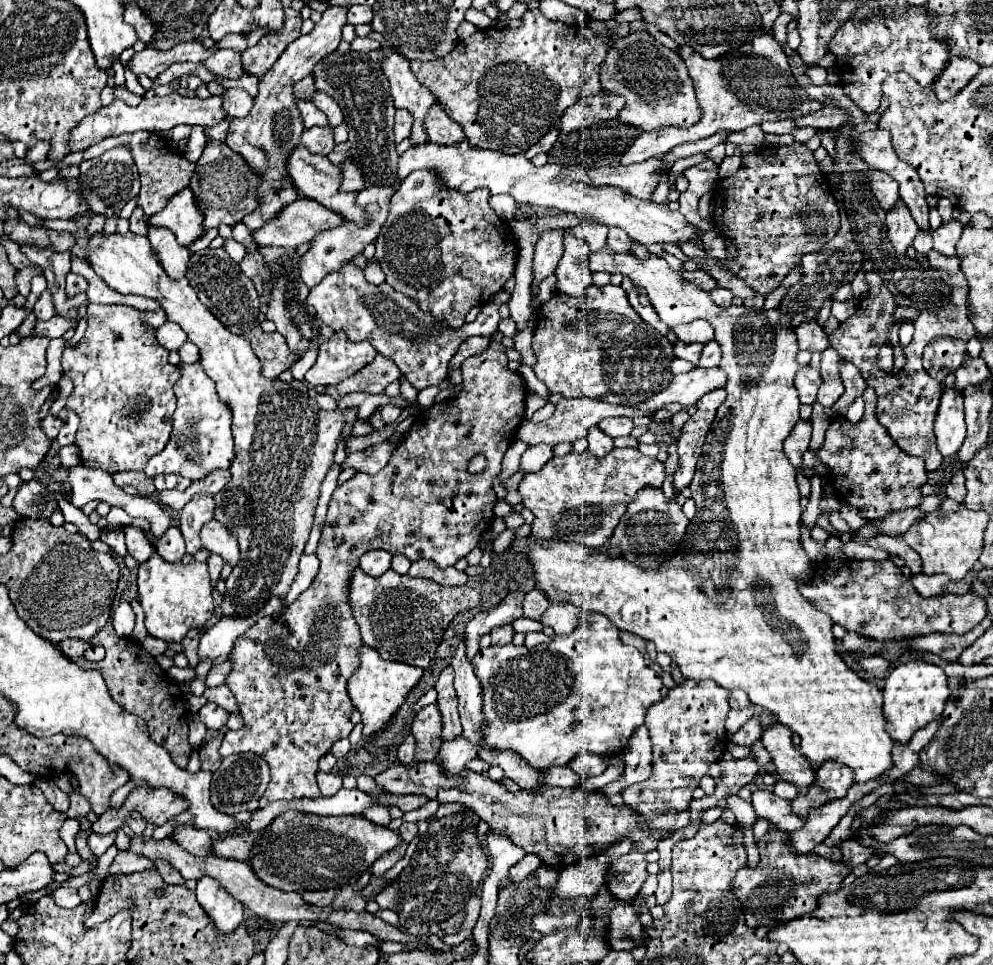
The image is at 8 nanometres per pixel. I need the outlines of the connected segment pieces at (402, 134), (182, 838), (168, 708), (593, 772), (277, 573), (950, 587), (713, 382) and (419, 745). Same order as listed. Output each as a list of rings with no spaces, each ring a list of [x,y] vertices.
[[[408,109],[396,111],[396,115],[394,115],[394,139],[396,139],[396,143],[410,137],[412,123],[414,123],[414,117],[412,117],[412,113],[408,113]]]
[[[178,825],[172,833],[172,839],[176,839],[188,853],[196,855],[196,857],[204,857],[210,855],[210,847],[208,841],[214,837],[214,831],[202,831],[202,829],[192,829],[190,825]]]
[[[110,623],[90,641],[90,645],[102,645],[106,649],[106,657],[102,661],[88,661],[84,657],[84,651],[88,649],[86,641],[72,639],[72,641],[58,643],[60,651],[64,651],[78,665],[88,665],[88,669],[98,669],[104,675],[104,681],[108,685],[112,699],[124,709],[130,709],[130,713],[140,715],[148,725],[152,741],[160,741],[160,745],[166,745],[166,751],[170,753],[174,763],[186,769],[192,749],[188,743],[186,699],[180,687],[172,679],[166,677],[166,673],[160,669],[154,657],[136,639],[118,637]]]
[[[580,753],[572,763],[570,767],[578,773],[580,779],[588,779],[588,777],[596,777],[596,775],[602,775],[604,769],[608,767],[608,761],[604,757],[596,757],[592,753]]]
[[[98,231],[98,233],[94,233],[92,237],[88,237],[88,245],[86,245],[86,261],[88,261],[88,265],[94,269],[94,273],[98,275],[98,277],[102,277],[104,279],[104,283],[110,287],[110,289],[114,289],[114,291],[118,291],[118,293],[134,293],[134,295],[144,295],[144,297],[152,297],[152,299],[158,299],[160,301],[160,305],[162,305],[162,309],[166,311],[166,317],[168,317],[168,321],[174,321],[174,323],[178,323],[184,331],[186,331],[186,335],[188,335],[188,341],[192,341],[198,349],[200,349],[200,365],[204,367],[204,371],[206,371],[206,375],[216,383],[216,393],[218,393],[218,397],[230,407],[230,411],[232,411],[232,437],[234,437],[234,461],[232,461],[232,465],[230,465],[230,473],[232,473],[232,479],[226,483],[226,487],[222,489],[222,491],[218,491],[216,495],[214,495],[214,501],[216,501],[216,513],[214,513],[214,519],[218,519],[228,531],[230,531],[230,535],[232,537],[236,537],[236,541],[238,541],[238,547],[240,547],[240,561],[232,567],[232,573],[230,573],[230,577],[226,579],[226,593],[224,593],[224,599],[222,599],[222,605],[220,605],[220,609],[222,609],[222,615],[224,617],[250,617],[250,615],[256,615],[256,613],[260,613],[262,611],[262,607],[272,599],[272,597],[278,597],[278,599],[284,599],[284,595],[288,593],[288,589],[290,589],[290,585],[292,585],[292,581],[294,581],[294,577],[296,577],[296,573],[298,573],[298,557],[302,555],[302,549],[304,549],[304,543],[308,541],[308,533],[310,533],[310,527],[312,527],[312,517],[314,517],[314,507],[316,507],[316,501],[318,501],[318,487],[320,487],[320,483],[322,483],[322,479],[324,479],[324,475],[328,473],[328,469],[332,467],[332,463],[334,463],[334,451],[336,451],[336,445],[338,445],[338,441],[340,439],[344,439],[344,427],[348,425],[348,423],[356,423],[358,421],[358,409],[340,409],[340,411],[324,411],[324,409],[320,409],[318,407],[318,403],[310,397],[310,395],[306,395],[306,393],[302,393],[302,391],[298,391],[298,389],[292,389],[292,387],[288,387],[284,381],[280,381],[280,379],[266,379],[266,377],[262,377],[260,375],[260,361],[256,361],[256,355],[252,353],[252,347],[248,345],[248,341],[244,339],[244,337],[240,337],[240,335],[232,335],[200,301],[198,301],[198,297],[196,297],[196,291],[188,285],[188,281],[186,279],[180,279],[180,281],[174,281],[174,279],[170,279],[168,275],[166,275],[166,271],[162,269],[162,265],[160,265],[160,261],[158,261],[158,257],[156,257],[156,251],[154,251],[154,247],[150,245],[150,241],[148,241],[148,237],[144,237],[144,235],[136,235],[136,233],[132,233],[132,231],[128,231],[126,235],[118,235],[118,233],[112,233],[112,235],[106,235],[104,231]]]
[[[970,571],[960,581],[950,581],[944,575],[926,575],[926,573],[920,573],[920,575],[912,575],[910,581],[914,583],[916,591],[922,597],[934,597],[934,595],[942,595],[942,593],[958,593],[958,595],[962,595],[962,593],[968,591],[968,581],[972,581],[972,573],[974,571]]]
[[[692,369],[684,375],[678,375],[670,385],[650,397],[644,403],[638,403],[640,411],[658,411],[670,403],[680,403],[682,407],[694,405],[704,393],[724,387],[724,373],[720,369]]]
[[[428,705],[416,715],[412,721],[412,733],[416,737],[416,761],[432,761],[432,757],[436,757],[436,749],[440,749],[442,743],[442,721],[436,705]]]

